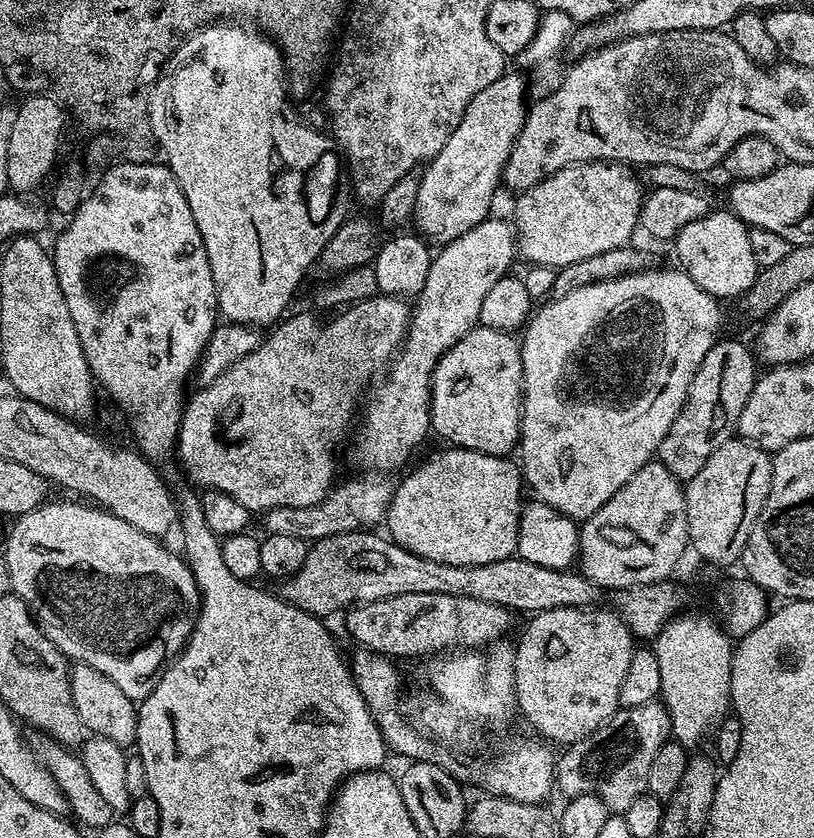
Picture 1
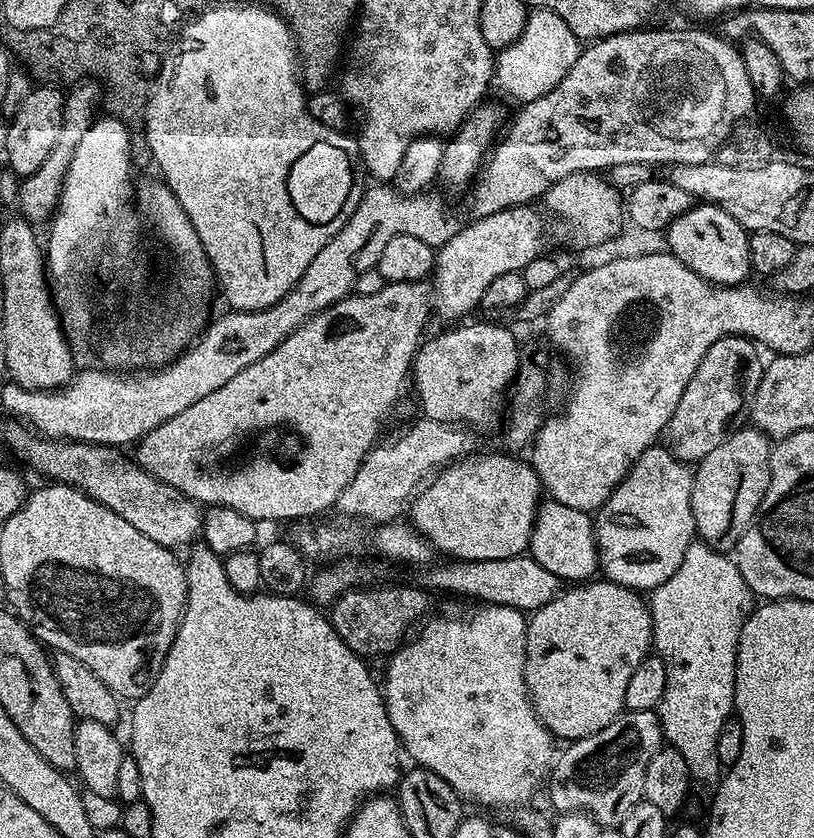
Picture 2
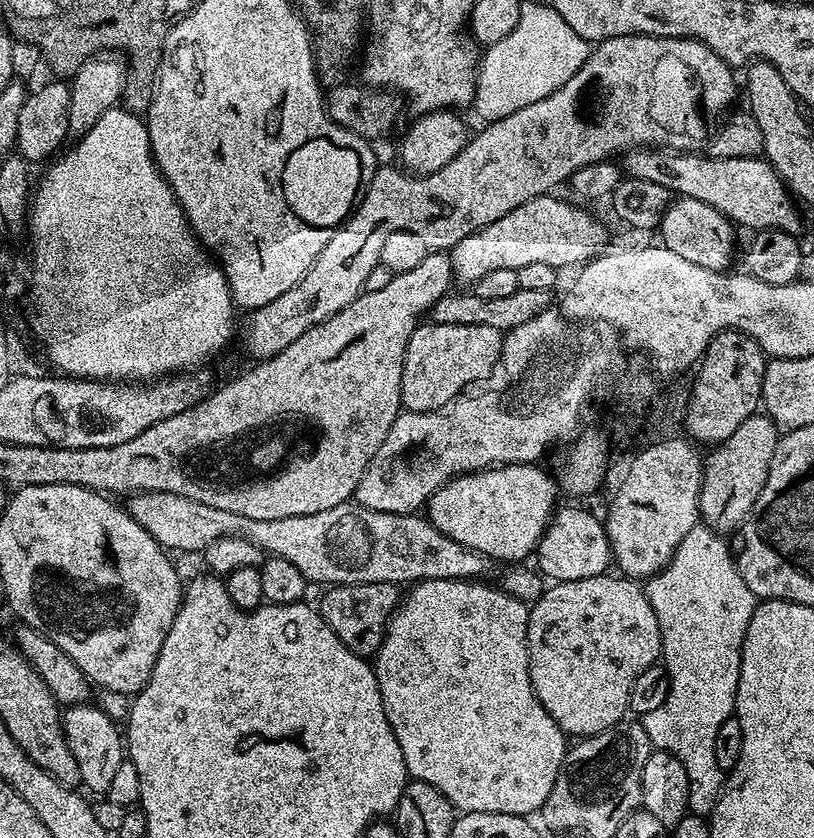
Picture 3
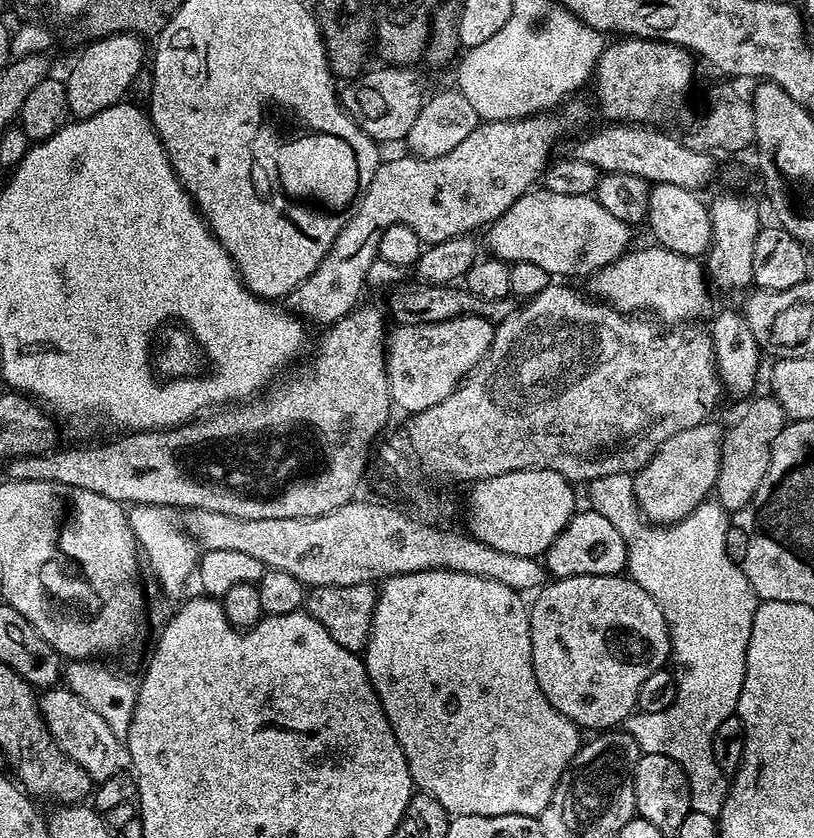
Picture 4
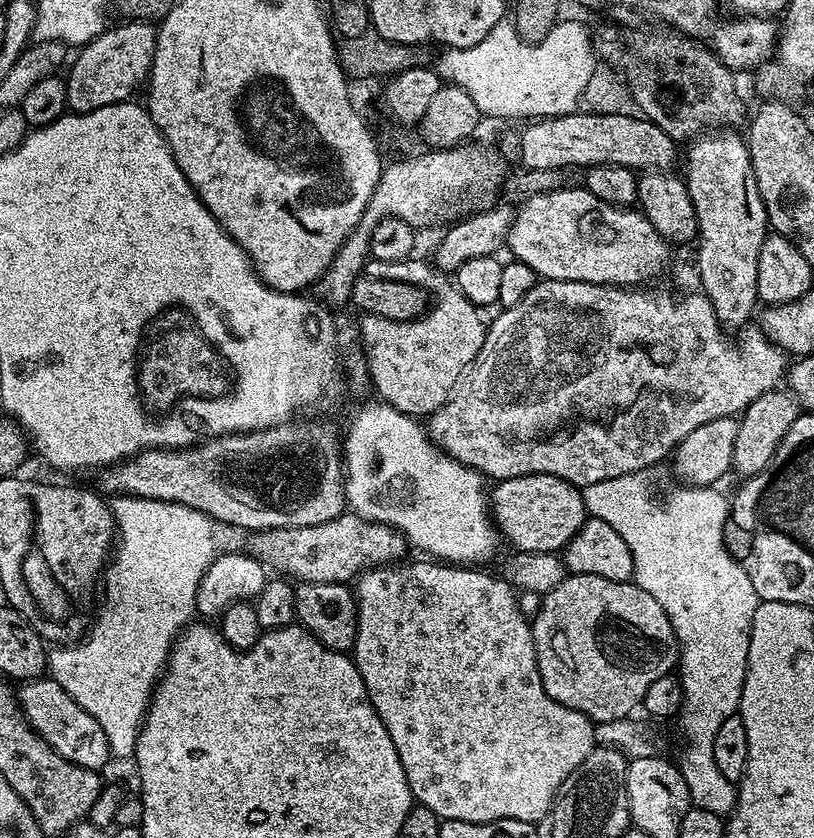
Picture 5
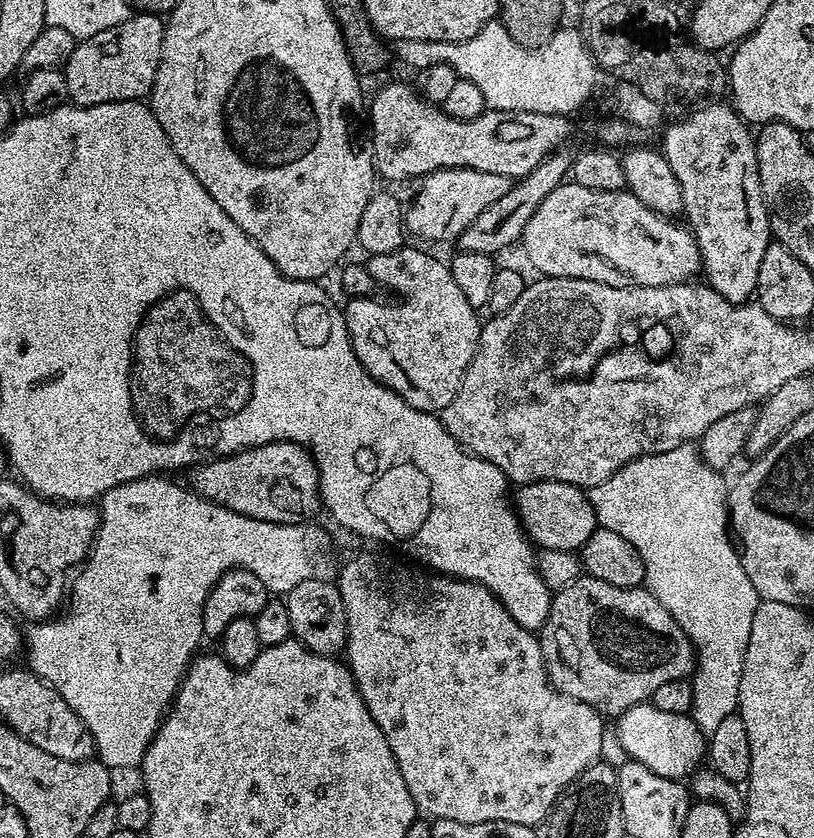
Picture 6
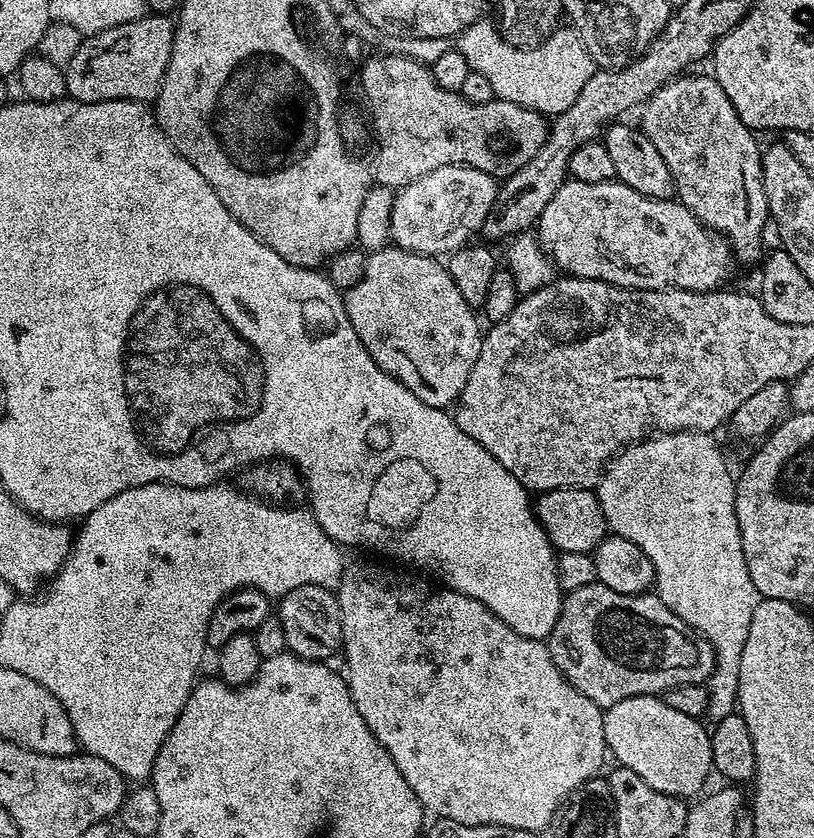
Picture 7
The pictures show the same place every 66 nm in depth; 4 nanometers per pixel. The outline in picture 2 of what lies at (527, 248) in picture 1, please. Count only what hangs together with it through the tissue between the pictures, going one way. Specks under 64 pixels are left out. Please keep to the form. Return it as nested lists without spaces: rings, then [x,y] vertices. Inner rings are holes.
[[[575,172],[562,178],[562,182],[544,193],[542,204],[560,216],[564,232],[576,250],[614,238],[626,223],[626,204],[621,193],[603,175],[594,172]]]

